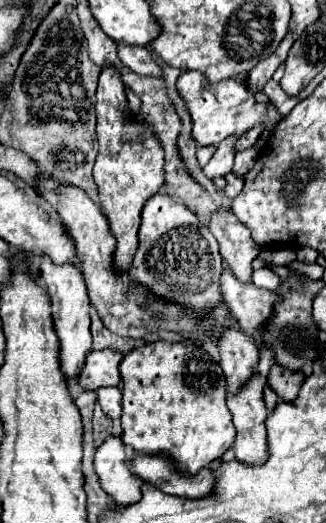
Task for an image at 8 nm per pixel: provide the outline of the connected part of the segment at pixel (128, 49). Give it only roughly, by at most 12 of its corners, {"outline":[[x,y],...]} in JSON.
{"outline":[[119,42],[121,62],[143,76],[163,76],[147,48]]}

